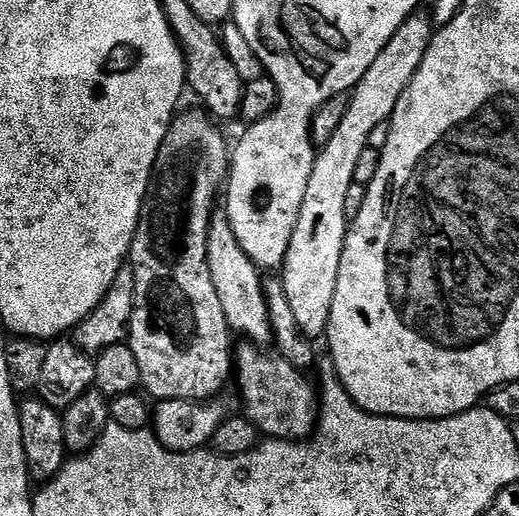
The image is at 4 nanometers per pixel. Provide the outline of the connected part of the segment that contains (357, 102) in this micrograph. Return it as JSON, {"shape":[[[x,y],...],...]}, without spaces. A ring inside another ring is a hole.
{"shape":[[[409,21],[400,26],[400,32],[388,42],[388,48],[384,50],[383,61],[370,65],[362,81],[351,92],[346,117],[342,117],[342,125],[338,125],[328,144],[319,148],[314,169],[310,173],[310,181],[306,185],[306,197],[302,197],[302,213],[298,213],[298,225],[294,225],[294,237],[290,237],[290,249],[284,258],[282,278],[286,297],[290,297],[290,306],[294,308],[294,318],[297,319],[298,325],[302,325],[302,333],[306,333],[313,341],[319,340],[319,335],[321,338],[327,332],[330,309],[334,305],[334,293],[338,289],[338,269],[342,265],[342,249],[350,226],[350,220],[346,217],[346,193],[354,183],[354,169],[358,166],[358,157],[362,149],[366,149],[373,142],[375,130],[391,120],[400,94],[407,91],[408,86],[412,84],[412,78],[420,68],[424,50],[432,41],[434,31],[431,26],[420,28],[414,24],[415,22]]]}

